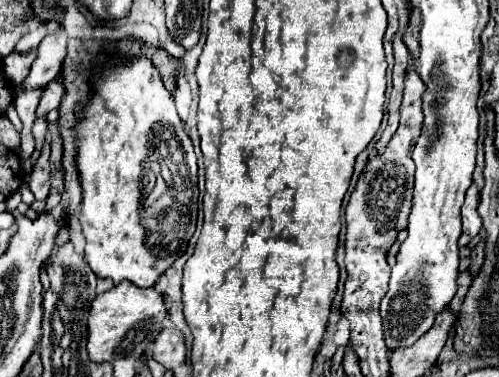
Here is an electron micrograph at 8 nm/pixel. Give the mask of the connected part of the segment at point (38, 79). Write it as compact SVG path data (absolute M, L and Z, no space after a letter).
M56 29L42 39L38 57L32 63L30 75L22 81L22 91L34 91L46 85L48 81L56 79L56 75L60 73L60 65L66 57L66 43L68 43L68 37L64 29Z

